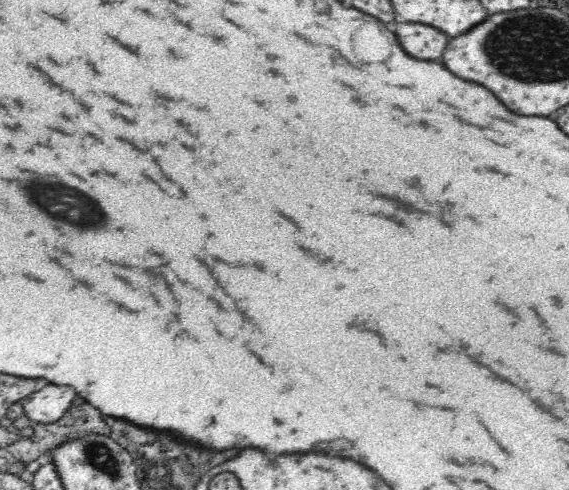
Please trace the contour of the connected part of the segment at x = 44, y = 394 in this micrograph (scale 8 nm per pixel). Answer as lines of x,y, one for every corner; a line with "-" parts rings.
48,383
40,391
31,393
21,403
24,414
33,422
53,423
61,419
75,400
75,389

